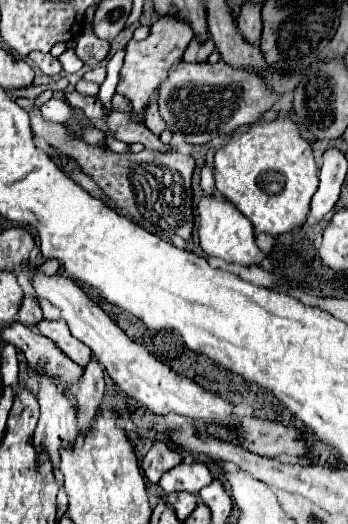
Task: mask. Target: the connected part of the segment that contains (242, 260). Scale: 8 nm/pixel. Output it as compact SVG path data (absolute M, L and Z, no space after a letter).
M215 192L209 196L203 194L197 204L197 210L199 210L199 230L197 230L199 246L203 248L203 252L207 256L217 256L227 262L235 262L235 264L243 264L243 266L261 264L265 254L255 244L253 224L231 202L227 202L227 198L223 198Z

